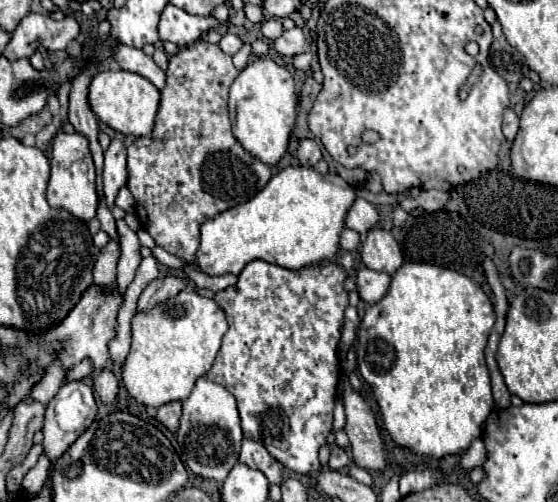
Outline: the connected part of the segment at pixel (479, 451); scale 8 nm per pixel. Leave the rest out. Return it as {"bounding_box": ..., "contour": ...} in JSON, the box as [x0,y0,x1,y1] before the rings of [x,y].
{"bounding_box":[461,437,487,469],"contour":[[[479,437],[465,451],[465,455],[461,459],[461,467],[463,469],[473,469],[473,467],[481,467],[485,461],[487,461],[487,447],[485,447],[483,439]]]}

